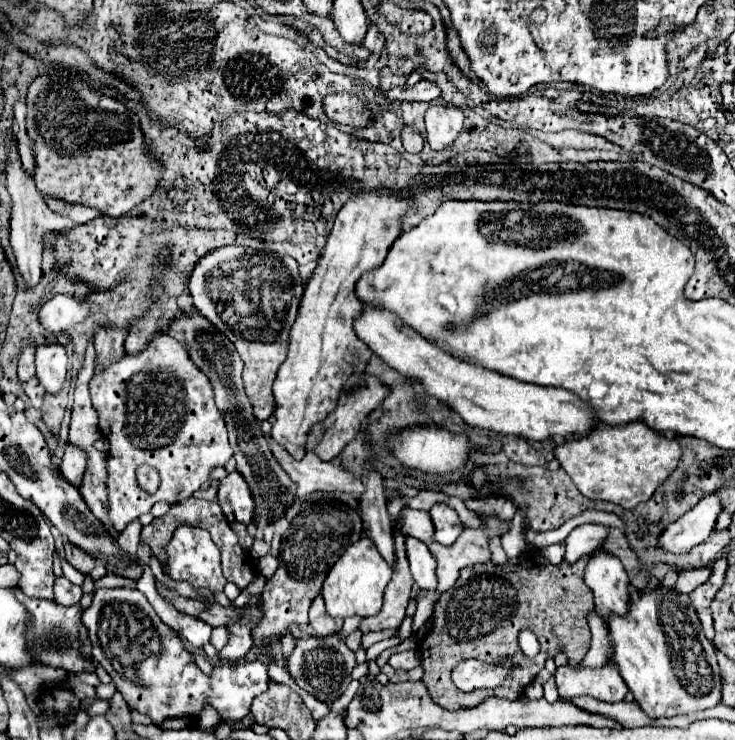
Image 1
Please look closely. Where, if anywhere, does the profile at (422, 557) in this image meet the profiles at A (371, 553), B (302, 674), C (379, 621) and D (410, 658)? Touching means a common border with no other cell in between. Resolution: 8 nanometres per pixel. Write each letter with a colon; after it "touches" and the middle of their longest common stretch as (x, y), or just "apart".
A: apart
B: apart
C: touches (408, 560)
D: apart

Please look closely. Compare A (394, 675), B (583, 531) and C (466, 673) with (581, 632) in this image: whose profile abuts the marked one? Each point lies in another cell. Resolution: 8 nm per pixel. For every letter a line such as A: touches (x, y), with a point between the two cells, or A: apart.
A: touches (422, 672)
B: touches (576, 560)
C: touches (485, 662)

